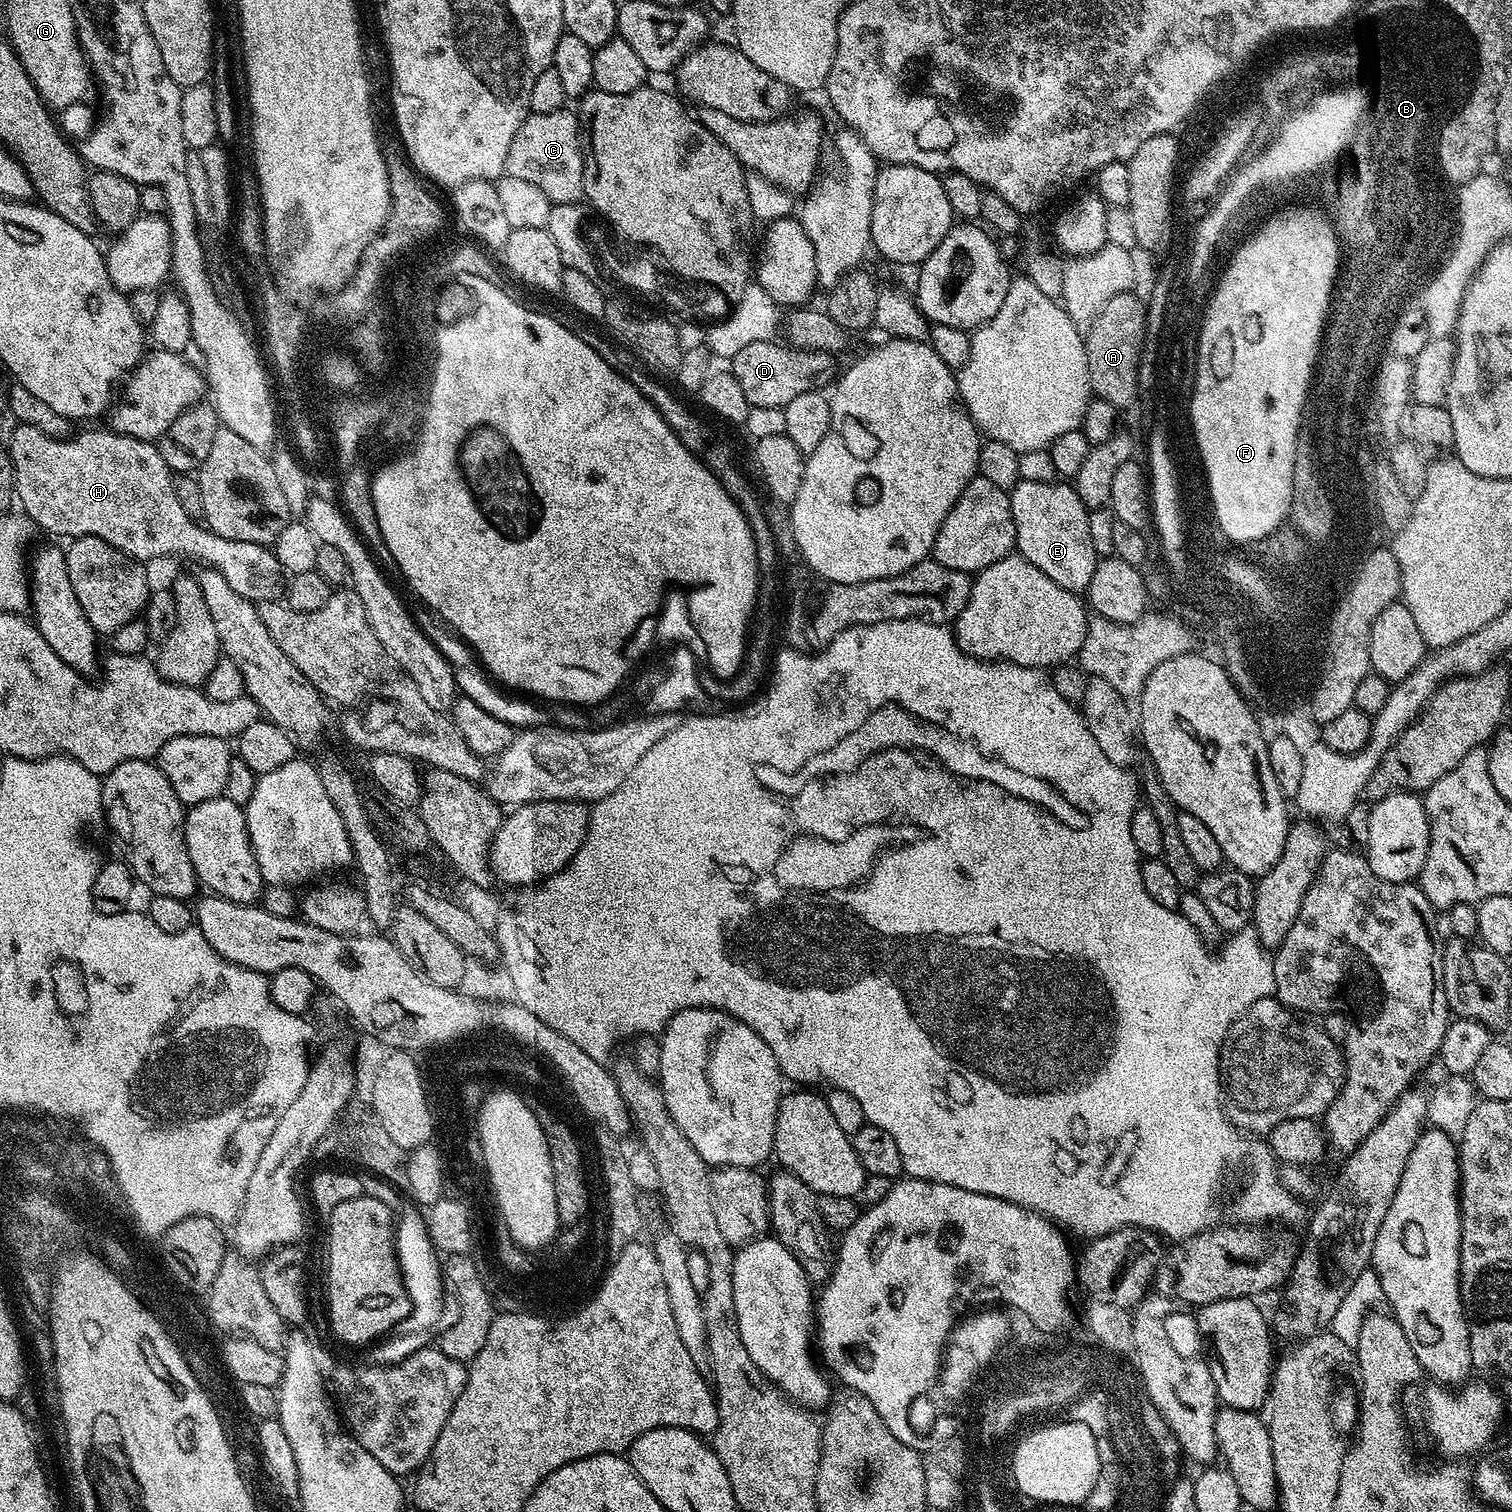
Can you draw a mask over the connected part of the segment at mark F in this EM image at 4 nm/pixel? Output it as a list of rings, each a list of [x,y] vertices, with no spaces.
[[[1281,212],[1276,220],[1268,220],[1268,224],[1264,224],[1264,228],[1260,228],[1256,236],[1252,236],[1252,241],[1245,242],[1244,248],[1238,249],[1236,260],[1232,260],[1228,268],[1228,276],[1224,276],[1220,284],[1220,292],[1216,292],[1216,297],[1212,300],[1212,312],[1206,313],[1206,323],[1202,330],[1202,378],[1198,380],[1197,387],[1197,433],[1200,444],[1204,447],[1207,469],[1213,474],[1215,509],[1220,511],[1223,528],[1230,535],[1236,536],[1236,540],[1252,540],[1252,536],[1264,536],[1264,532],[1268,532],[1268,528],[1273,528],[1276,520],[1284,516],[1284,508],[1288,508],[1288,484],[1292,484],[1292,436],[1296,436],[1305,405],[1310,400],[1308,383],[1313,383],[1318,357],[1322,352],[1326,321],[1329,319],[1336,287],[1333,270],[1334,241],[1330,226],[1324,224],[1324,219],[1310,212]]]

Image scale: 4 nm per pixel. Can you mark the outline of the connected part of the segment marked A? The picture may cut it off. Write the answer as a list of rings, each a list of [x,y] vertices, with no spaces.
[[[1122,290],[1099,312],[1084,336],[1089,389],[1097,399],[1110,402],[1118,410],[1125,410],[1140,394],[1138,380],[1145,324],[1145,303]]]

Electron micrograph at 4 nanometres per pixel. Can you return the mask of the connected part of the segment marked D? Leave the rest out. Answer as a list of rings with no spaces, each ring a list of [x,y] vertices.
[[[773,339],[752,342],[730,358],[730,370],[741,383],[742,392],[751,408],[754,406],[783,408],[793,398],[798,398],[798,394],[827,389],[837,375],[836,364],[832,361],[835,360],[833,353],[809,352],[777,342]]]

